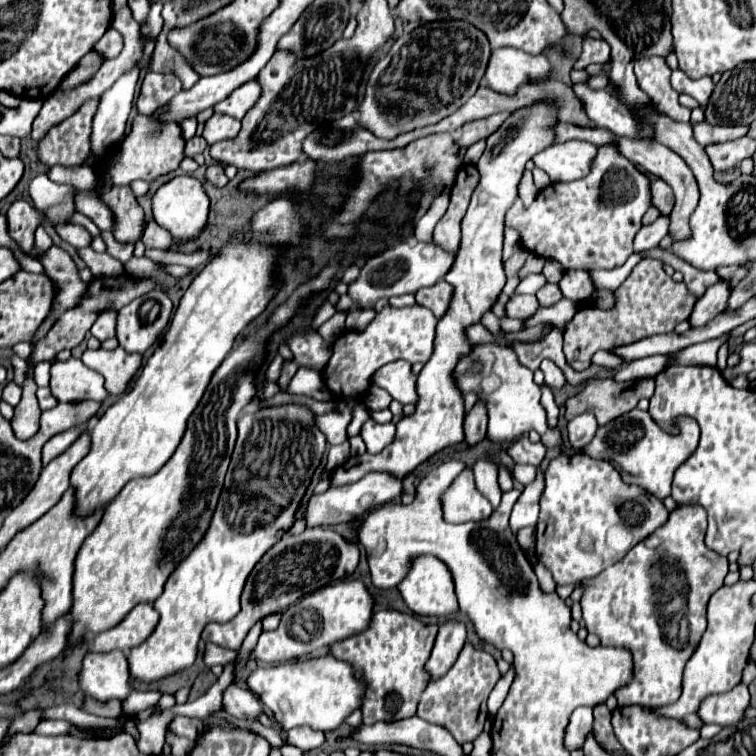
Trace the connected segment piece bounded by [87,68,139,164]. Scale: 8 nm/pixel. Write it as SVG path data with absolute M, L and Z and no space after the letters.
M139 68L123 74L105 96L99 100L99 108L93 116L93 132L91 132L91 156L87 162L95 164L97 154L105 154L109 146L123 138L125 124L133 106L133 92L137 84Z

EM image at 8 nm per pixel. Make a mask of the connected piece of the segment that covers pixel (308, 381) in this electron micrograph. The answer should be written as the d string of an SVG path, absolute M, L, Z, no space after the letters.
M299 368L289 384L289 392L293 394L307 394L317 400L333 400L331 392L325 388L321 374L311 368Z

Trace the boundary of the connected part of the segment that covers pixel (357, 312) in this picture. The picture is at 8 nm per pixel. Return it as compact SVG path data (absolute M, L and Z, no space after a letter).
M353 308L347 314L347 330L365 330L365 326L375 318L375 310Z

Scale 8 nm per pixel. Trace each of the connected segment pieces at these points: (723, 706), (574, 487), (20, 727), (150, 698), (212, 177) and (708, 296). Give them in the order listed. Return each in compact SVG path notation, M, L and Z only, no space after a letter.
M737 684L731 692L709 696L701 708L699 716L705 724L719 724L719 726L733 726L743 720L745 710L749 708L749 690L747 684Z
M583 452L575 456L557 456L551 460L545 472L545 488L539 504L541 514L537 520L537 558L553 574L557 584L575 586L589 576L597 576L609 564L621 560L637 542L655 532L655 528L659 528L669 516L669 510L657 496L645 492L641 486L625 484L609 460L595 460Z
M29 710L27 714L23 714L21 718L15 718L7 730L7 736L11 738L13 734L17 732L33 732L35 726L39 724L39 716L41 716L41 710Z
M133 690L130 695L123 700L122 708L127 713L138 713L155 705L161 698L162 693L158 690L149 691Z
M213 164L213 166L207 166L207 172L205 172L205 178L207 178L209 182L213 182L215 186L225 186L225 184L229 182L229 178L225 176L225 170L223 170L223 166L219 166L219 164Z
M719 282L713 284L695 304L689 322L693 328L701 328L707 322L711 322L717 314L721 314L727 308L727 298L729 298L729 284L727 282Z

